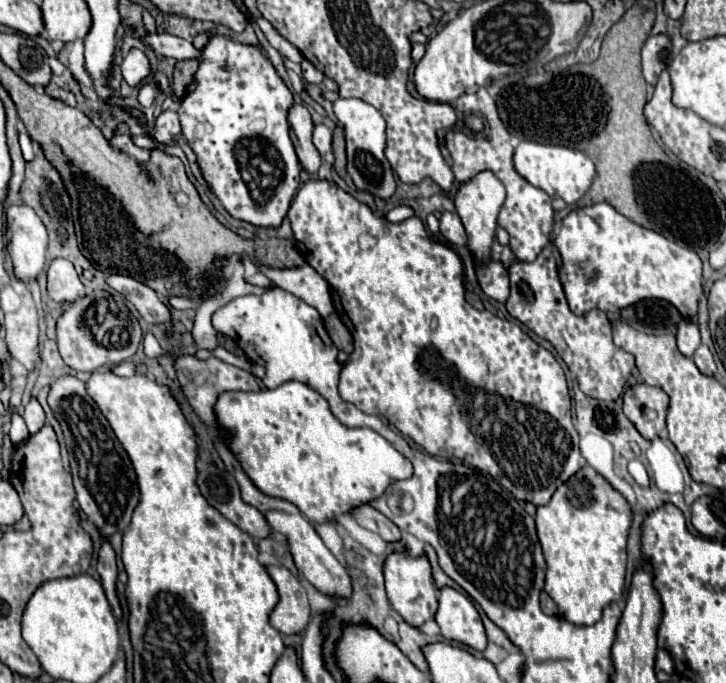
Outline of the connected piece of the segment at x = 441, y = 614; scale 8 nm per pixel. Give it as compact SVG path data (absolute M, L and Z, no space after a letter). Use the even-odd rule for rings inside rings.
M442 588L438 592L436 622L444 638L470 646L474 650L484 650L488 640L480 620L478 610L468 596L454 588Z

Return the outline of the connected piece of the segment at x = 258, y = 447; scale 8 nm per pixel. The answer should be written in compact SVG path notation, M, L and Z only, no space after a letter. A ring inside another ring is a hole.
M286 382L276 390L260 392L224 392L216 402L218 422L234 432L228 446L238 456L244 472L266 496L276 496L292 502L314 524L336 522L338 516L352 512L376 496L382 496L386 488L398 480L412 478L412 464L404 458L388 440L370 428L346 428L330 412L326 400L300 382Z

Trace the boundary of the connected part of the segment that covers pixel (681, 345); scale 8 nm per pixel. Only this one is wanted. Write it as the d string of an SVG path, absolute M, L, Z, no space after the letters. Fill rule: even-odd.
M682 320L678 324L676 342L678 342L678 350L684 356L692 356L696 352L696 348L700 346L700 330L698 330L698 326L694 322L690 322L690 320Z

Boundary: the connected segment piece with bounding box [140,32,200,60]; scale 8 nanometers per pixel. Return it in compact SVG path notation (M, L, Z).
M146 32L140 38L146 46L154 48L154 52L162 54L162 56L170 56L176 60L184 60L184 58L200 58L200 52L194 50L192 42L178 38L178 36L170 36L170 34L156 34L156 32Z

